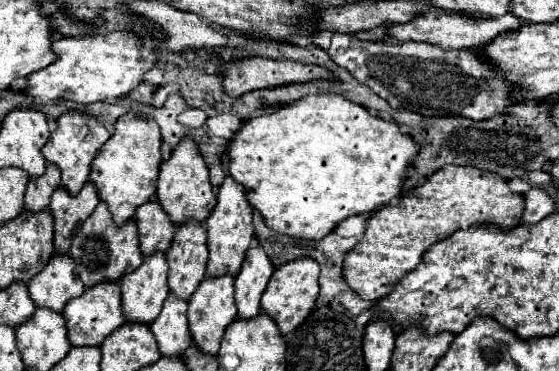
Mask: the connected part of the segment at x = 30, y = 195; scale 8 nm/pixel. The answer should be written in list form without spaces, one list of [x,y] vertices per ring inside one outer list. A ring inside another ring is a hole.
[[[47,166],[45,174],[31,180],[25,192],[25,210],[27,212],[43,212],[49,206],[49,198],[55,188],[61,186],[61,172],[57,166]]]

